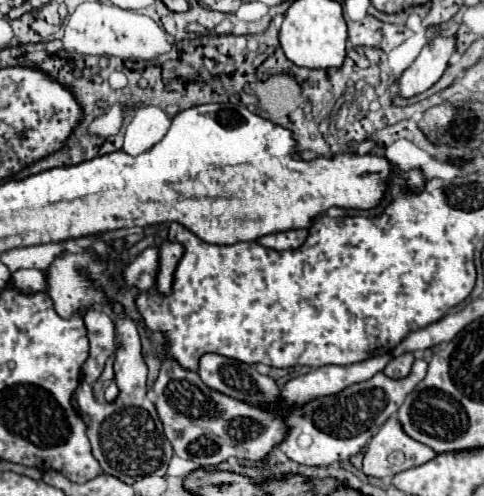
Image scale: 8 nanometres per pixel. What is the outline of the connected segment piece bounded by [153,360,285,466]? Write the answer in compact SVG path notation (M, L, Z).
M173 360L163 362L153 390L157 394L157 414L163 422L165 436L171 442L175 454L193 460L201 466L215 466L231 456L261 460L285 436L283 420L277 414L265 412L263 408L253 408L245 402L233 400L225 394L207 388L197 372L183 370Z

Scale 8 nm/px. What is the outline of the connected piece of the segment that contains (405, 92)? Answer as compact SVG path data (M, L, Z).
M435 36L417 56L417 60L399 78L399 96L413 98L429 90L445 72L451 54L455 52L455 40Z

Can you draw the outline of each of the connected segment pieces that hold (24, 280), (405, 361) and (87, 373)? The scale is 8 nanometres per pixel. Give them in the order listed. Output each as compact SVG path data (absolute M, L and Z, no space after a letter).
M17 270L13 272L13 282L25 294L29 292L45 292L47 290L47 276L41 270Z
M407 352L407 354L401 354L401 356L397 356L397 358L393 358L389 364L387 364L387 368L383 370L389 378L395 378L395 380L401 380L401 378L405 378L405 376L409 376L409 372L411 372L411 366L413 366L413 362L415 362L415 358L413 358L413 354L411 352Z
M89 308L85 314L85 326L91 348L89 358L83 364L83 380L95 384L105 368L105 362L115 350L115 324L105 312Z

